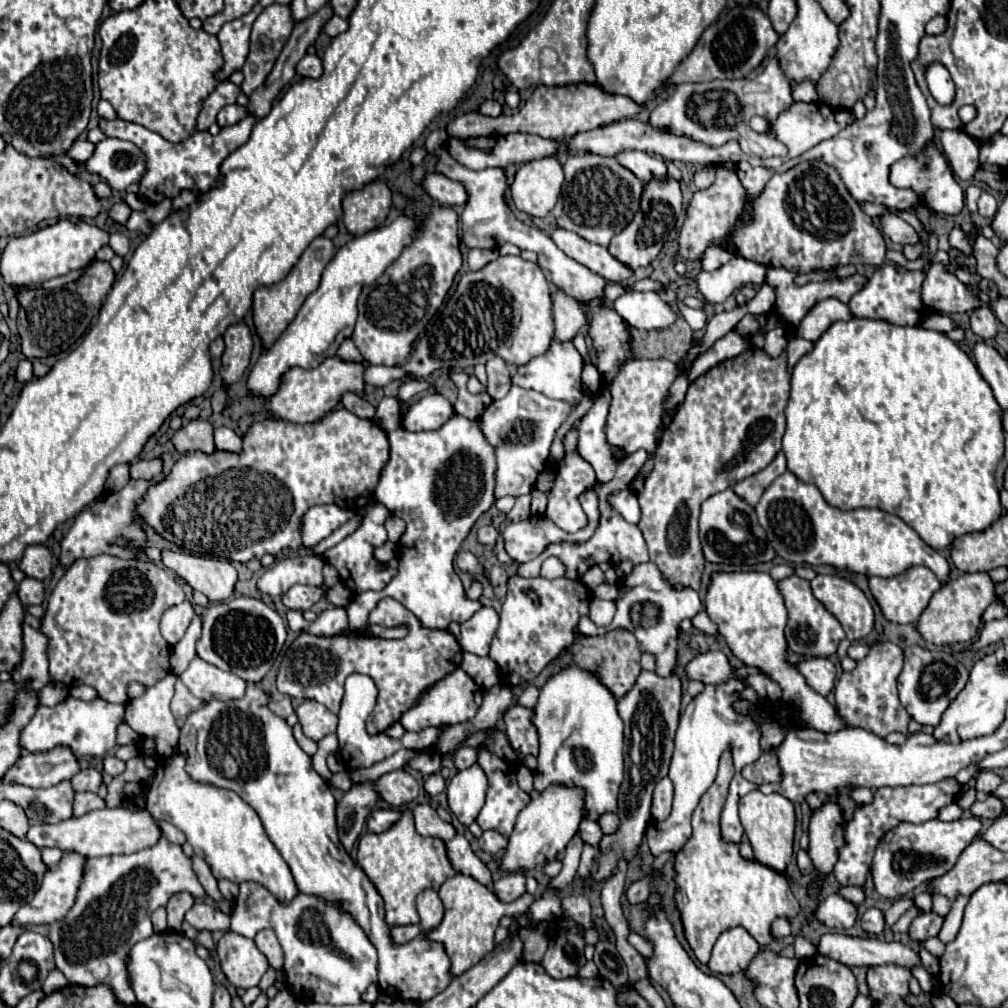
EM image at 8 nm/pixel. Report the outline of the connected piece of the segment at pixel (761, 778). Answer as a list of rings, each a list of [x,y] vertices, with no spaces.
[[[763,753],[763,757],[759,757],[759,761],[747,765],[743,769],[743,777],[755,785],[763,785],[763,783],[777,783],[781,781],[781,773],[779,773],[779,763],[775,761],[775,757],[771,757],[771,753]]]

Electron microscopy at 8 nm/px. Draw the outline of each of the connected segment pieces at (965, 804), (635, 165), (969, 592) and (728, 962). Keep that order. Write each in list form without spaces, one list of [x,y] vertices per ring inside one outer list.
[[[973,777],[969,783],[965,783],[965,785],[963,785],[963,791],[961,791],[959,799],[957,799],[957,805],[959,805],[963,811],[965,811],[965,809],[969,809],[969,807],[975,803],[975,799],[977,799],[975,781],[977,781],[977,777]]]
[[[621,151],[621,153],[617,153],[615,159],[619,161],[619,165],[633,171],[641,181],[649,181],[653,175],[655,177],[667,175],[663,157],[655,157],[655,155],[649,155],[643,151]]]
[[[963,573],[955,581],[945,583],[939,591],[933,593],[927,609],[917,621],[917,631],[925,637],[925,641],[931,641],[935,645],[965,643],[979,633],[983,611],[995,597],[995,583],[987,573]]]
[[[743,927],[729,929],[719,935],[713,947],[709,971],[713,975],[733,975],[739,971],[747,971],[759,949],[759,943]]]

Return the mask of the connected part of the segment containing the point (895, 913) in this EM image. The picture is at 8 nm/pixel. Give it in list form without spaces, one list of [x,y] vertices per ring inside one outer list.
[[[899,899],[899,901],[895,901],[895,903],[885,911],[885,921],[887,921],[887,925],[889,925],[889,927],[895,925],[897,919],[899,919],[911,905],[913,905],[911,899]]]

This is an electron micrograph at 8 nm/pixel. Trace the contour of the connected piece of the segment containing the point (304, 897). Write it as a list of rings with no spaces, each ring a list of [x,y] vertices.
[[[245,881],[239,887],[241,887],[241,893],[235,899],[231,931],[243,937],[255,937],[261,929],[269,927],[277,933],[279,943],[285,951],[287,987],[299,1001],[315,1001],[315,1003],[331,1003],[331,1005],[361,1003],[361,993],[371,983],[377,983],[377,949],[369,941],[367,933],[339,903],[329,903],[317,895],[307,895],[307,893],[297,893],[297,897],[291,903],[281,903],[275,895],[271,895],[259,883]]]

